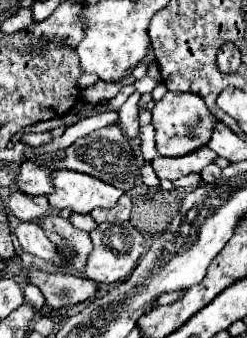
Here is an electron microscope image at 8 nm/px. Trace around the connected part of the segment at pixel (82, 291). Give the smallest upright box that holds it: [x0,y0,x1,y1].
[27,272,97,308]

